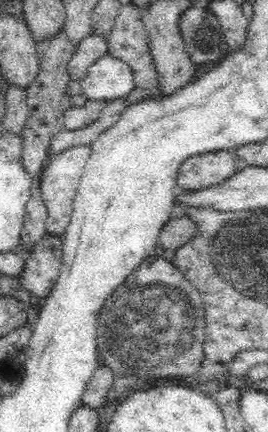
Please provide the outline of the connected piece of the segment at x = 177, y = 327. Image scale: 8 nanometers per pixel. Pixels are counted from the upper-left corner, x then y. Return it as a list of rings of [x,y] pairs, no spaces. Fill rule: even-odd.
[[[162,255],[146,257],[101,308],[97,323],[100,363],[114,374],[140,377],[130,388],[150,390],[166,377],[187,377],[205,360],[205,307],[200,291]]]

